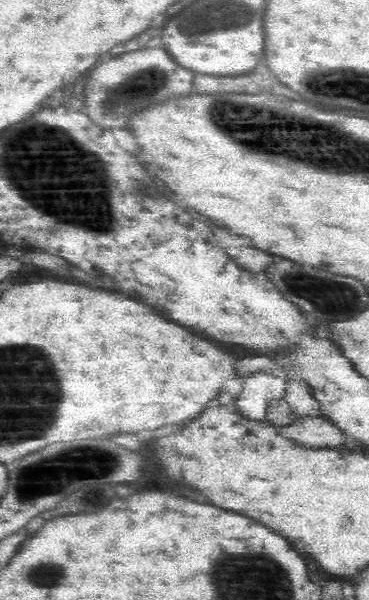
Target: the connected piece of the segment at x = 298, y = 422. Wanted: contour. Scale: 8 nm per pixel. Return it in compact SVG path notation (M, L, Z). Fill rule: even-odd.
M296 417L285 426L276 427L276 435L304 448L340 450L345 436L324 417Z

